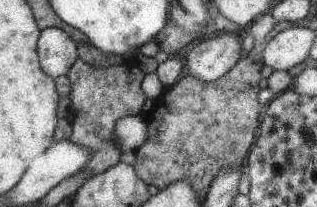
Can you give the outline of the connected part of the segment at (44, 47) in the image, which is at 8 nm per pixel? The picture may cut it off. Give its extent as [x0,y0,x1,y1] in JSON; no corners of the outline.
[38,27,77,79]

